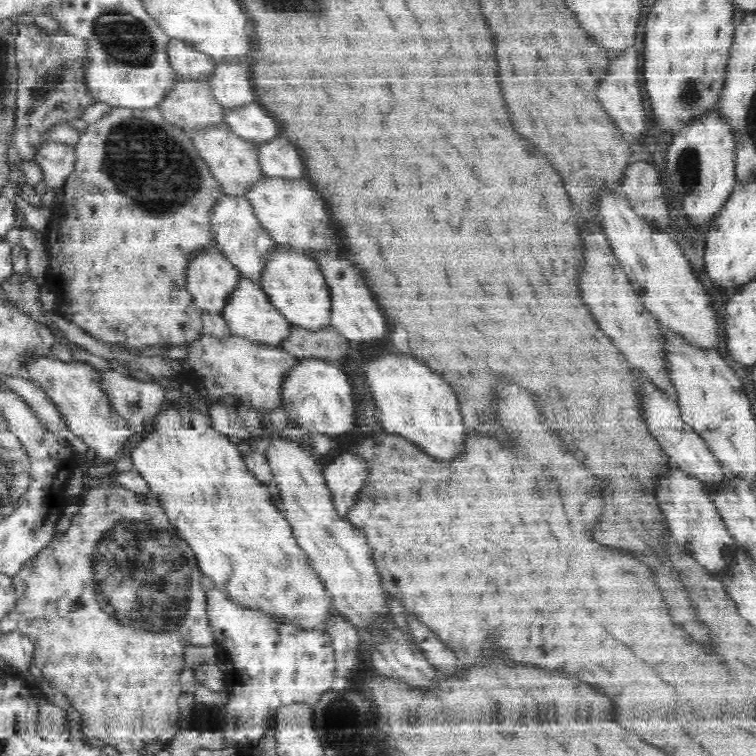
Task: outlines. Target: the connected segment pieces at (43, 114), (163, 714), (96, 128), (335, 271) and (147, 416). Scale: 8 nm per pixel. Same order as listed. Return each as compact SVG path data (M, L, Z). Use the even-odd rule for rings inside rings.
M17 23L11 32L12 40L14 40L14 48L17 58L19 87L17 90L17 120L16 130L14 130L14 142L10 146L10 168L12 170L12 186L22 188L26 184L26 174L20 171L20 166L24 162L36 161L38 152L42 150L42 146L48 142L50 132L54 132L54 128L58 125L70 124L82 118L84 110L92 104L96 104L99 100L97 95L90 90L87 79L87 66L91 63L89 57L88 41L83 36L72 34L67 30L58 29L49 32L37 26L36 24L26 25Z
M106 480L100 481L100 482L94 482L91 489L88 491L88 494L86 496L82 497L82 501L80 502L81 509L78 513L76 513L73 516L73 519L71 519L71 525L68 530L63 532L62 534L57 534L51 541L51 543L46 546L45 549L42 549L34 558L32 558L31 561L28 561L18 574L13 576L13 583L16 589L16 593L18 594L18 602L17 607L15 608L16 614L18 614L19 617L19 624L17 631L20 633L23 633L26 637L30 638L32 640L32 643L34 643L35 647L35 657L37 666L43 673L44 680L48 681L50 686L54 687L58 691L65 694L68 698L68 700L71 702L71 704L77 709L78 712L80 712L81 716L81 729L82 732L84 732L84 735L87 738L96 738L100 741L104 741L105 745L110 745L114 747L117 751L120 750L120 754L122 753L134 753L138 752L138 750L142 750L142 748L145 748L146 744L153 743L154 741L162 740L167 741L171 740L175 735L177 731L176 727L176 721L178 720L179 716L179 709L178 705L176 704L176 701L178 700L178 697L181 694L181 688L180 688L180 675L182 672L186 669L186 657L185 652L190 648L190 646L194 647L206 647L206 646L212 646L216 642L216 637L214 637L214 629L212 629L212 625L210 625L210 615L208 615L208 606L207 606L207 598L208 598L208 591L206 591L206 578L202 578L202 569L199 568L198 562L194 562L195 556L194 554L190 554L190 546L186 546L186 540L184 538L180 538L180 534L178 534L178 530L174 528L174 525L168 520L168 515L166 512L164 512L164 508L162 508L162 505L159 503L158 497L155 494L145 494L140 492L134 492L133 490L124 488L119 482L108 482ZM90 564L92 564L92 570L94 570L94 580L98 582L98 590L96 590L96 594L100 594L98 596L98 604L100 604L100 608L106 612L106 614L102 614L102 610L98 610L98 604L94 602L94 580L90 578Z
M113 107L104 117L92 122L88 130L81 134L76 144L76 163L74 170L65 181L64 197L52 208L51 227L45 239L50 250L50 267L46 274L46 286L52 289L56 296L55 314L63 319L73 322L88 334L104 342L118 343L129 350L143 350L148 346L159 345L164 349L173 346L190 345L200 340L204 334L202 308L195 303L193 294L187 289L187 274L190 264L200 254L215 247L215 234L211 227L211 218L214 216L216 206L226 198L226 194L216 176L212 174L208 163L198 153L192 132L168 122L162 115L161 108L130 109L126 107Z
M338 254L317 258L326 280L329 282L333 294L331 310L331 326L344 338L358 344L380 344L388 338L388 322L384 320L384 312L380 306L376 306L370 290L366 288L362 276L356 272L356 268L348 262L338 258Z
M106 371L103 373L103 386L110 396L112 406L118 414L122 415L133 430L142 430L143 426L148 426L159 412L166 406L166 387L160 378L154 378L152 381L139 380L135 377L123 375L118 371Z

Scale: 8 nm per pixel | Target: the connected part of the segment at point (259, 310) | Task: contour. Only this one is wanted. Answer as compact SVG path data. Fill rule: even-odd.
M242 279L239 282L222 315L237 337L273 347L280 346L281 342L291 335L294 326L293 322L270 302L269 294L266 294L260 283L250 279Z

